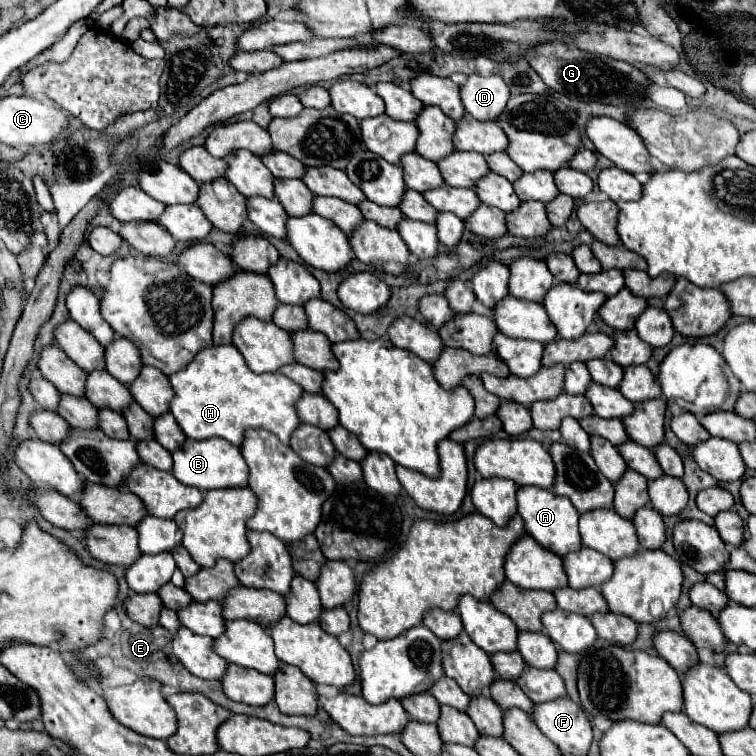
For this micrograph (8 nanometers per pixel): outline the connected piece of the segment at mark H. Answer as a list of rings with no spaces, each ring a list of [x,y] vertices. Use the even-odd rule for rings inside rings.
[[[231,344],[199,350],[187,368],[169,376],[169,384],[173,388],[169,412],[175,416],[185,436],[193,440],[219,436],[239,446],[247,428],[263,428],[273,432],[283,444],[289,444],[293,430],[299,426],[295,402],[303,388],[281,372],[251,372],[243,356]]]

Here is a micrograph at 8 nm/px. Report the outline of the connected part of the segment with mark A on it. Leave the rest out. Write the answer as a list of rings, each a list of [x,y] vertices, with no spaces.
[[[519,486],[517,488],[517,512],[523,518],[525,532],[535,538],[543,548],[551,550],[557,556],[565,556],[569,552],[579,550],[581,538],[579,538],[579,512],[573,508],[573,504],[565,496],[557,496],[551,490],[535,488],[535,486]]]

